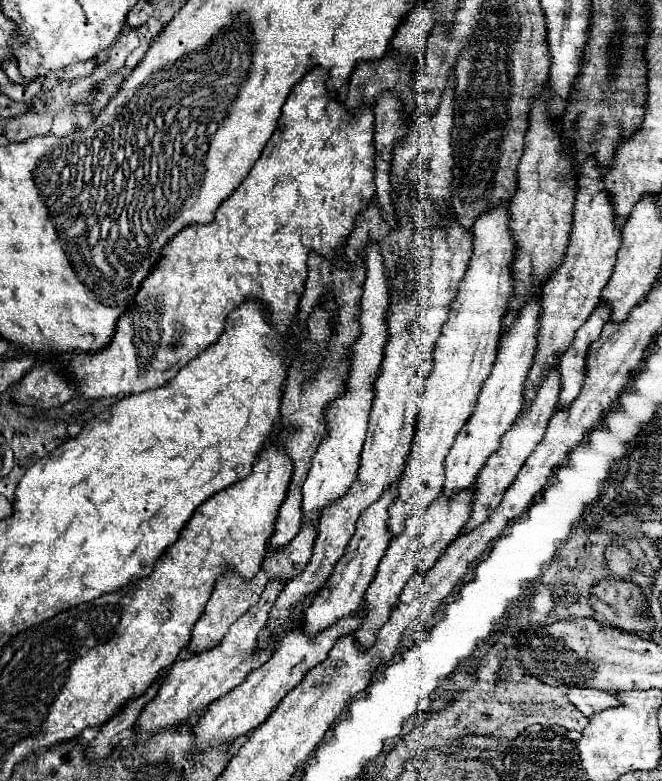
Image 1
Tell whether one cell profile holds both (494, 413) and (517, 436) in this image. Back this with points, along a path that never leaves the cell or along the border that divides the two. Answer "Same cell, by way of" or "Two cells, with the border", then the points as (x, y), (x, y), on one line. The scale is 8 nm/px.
Two cells, with the border (479, 475), (488, 459), (500, 449), (501, 438), (508, 432), (509, 426), (512, 426), (513, 422), (516, 422), (516, 419), (519, 418), (524, 407)

